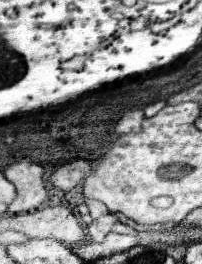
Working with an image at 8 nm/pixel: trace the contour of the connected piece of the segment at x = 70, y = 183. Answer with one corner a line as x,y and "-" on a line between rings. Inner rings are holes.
78,159
78,161
72,161
72,163
60,167
50,177
50,181
54,183
54,187
58,187
62,191
72,191
74,187
82,185
86,177
88,177
88,161

